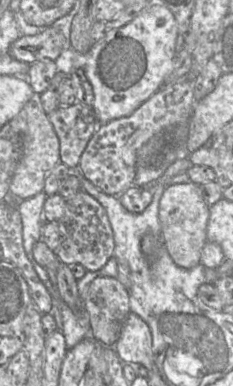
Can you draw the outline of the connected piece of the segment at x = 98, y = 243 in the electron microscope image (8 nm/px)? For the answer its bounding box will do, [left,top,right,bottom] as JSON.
[54,190,115,271]

